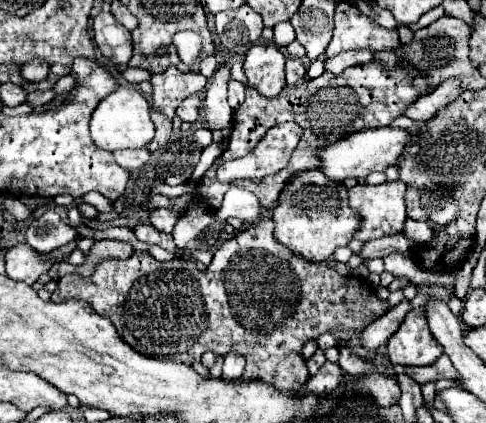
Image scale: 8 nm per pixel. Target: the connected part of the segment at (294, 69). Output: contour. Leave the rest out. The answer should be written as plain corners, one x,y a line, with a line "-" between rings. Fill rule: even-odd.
288,57
288,61
286,61
286,83
296,85
304,77
306,77
304,63
300,59
296,59
296,57

